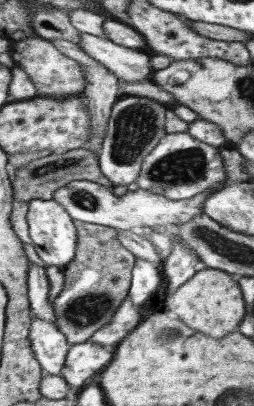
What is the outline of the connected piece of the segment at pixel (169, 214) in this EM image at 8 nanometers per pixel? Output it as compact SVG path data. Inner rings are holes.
M88 180L73 181L66 187L58 189L52 200L58 202L68 214L76 220L108 226L118 231L140 232L142 228L152 228L154 232L164 234L165 226L190 222L195 216L202 213L204 202L214 191L220 190L221 184L215 184L212 189L206 189L190 200L168 200L166 196L154 194L147 190L128 191L124 196L115 196L113 191Z

